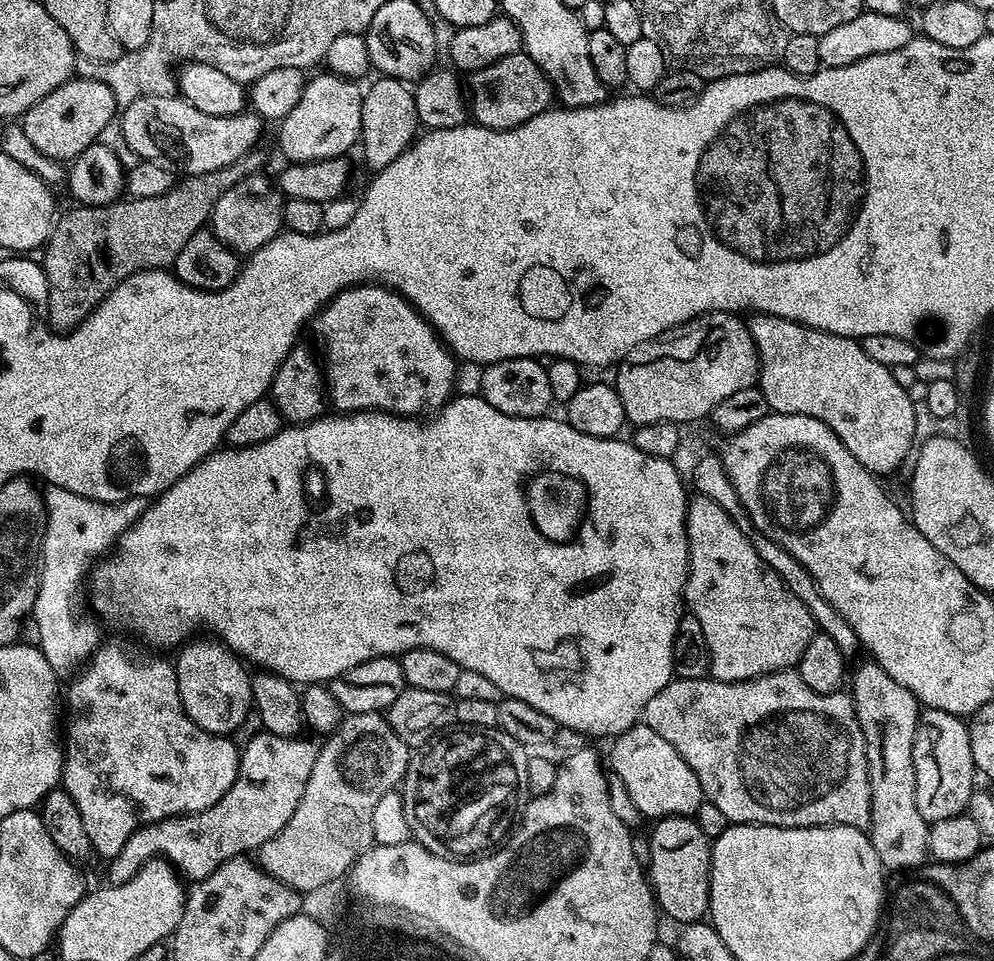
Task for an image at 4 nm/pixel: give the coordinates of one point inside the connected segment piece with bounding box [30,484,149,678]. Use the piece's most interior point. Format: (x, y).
(77, 530)

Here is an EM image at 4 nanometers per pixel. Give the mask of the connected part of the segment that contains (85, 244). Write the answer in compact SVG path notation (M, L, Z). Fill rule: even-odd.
M260 150L247 152L242 158L218 170L210 170L197 176L185 175L184 181L173 183L166 194L154 198L121 198L114 204L94 204L91 206L72 206L64 217L55 221L52 234L48 238L44 255L44 280L48 283L48 320L56 330L71 330L85 320L89 312L101 304L128 276L143 272L145 268L163 268L175 265L182 246L198 229L209 223L218 198L230 186L234 186L244 176L261 171L265 166Z

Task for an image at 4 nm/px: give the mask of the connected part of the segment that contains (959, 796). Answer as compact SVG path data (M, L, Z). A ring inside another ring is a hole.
M924 708L920 721L916 723L912 757L918 814L922 814L929 825L937 824L942 818L961 815L967 809L970 794L977 787L978 781L967 723L946 710Z

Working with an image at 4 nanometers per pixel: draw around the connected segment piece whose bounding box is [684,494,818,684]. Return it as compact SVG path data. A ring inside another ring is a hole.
M693 495L688 501L688 577L686 578L686 586L684 587L684 602L687 611L694 617L698 618L698 622L702 626L702 634L706 634L706 646L710 650L710 662L712 670L711 679L721 680L722 682L738 682L739 680L753 680L759 676L765 676L771 672L782 672L792 670L799 665L802 654L806 650L806 646L810 642L810 638L815 636L818 629L814 618L810 614L810 610L806 610L806 606L802 606L802 602L798 602L798 598L794 598L794 594L788 588L788 584L778 578L778 574L774 574L774 570L762 562L762 558L758 554L756 544L748 541L748 536L742 529L736 525L735 515L732 512L722 510L722 506L718 506L718 502L714 502L714 498L709 496Z

